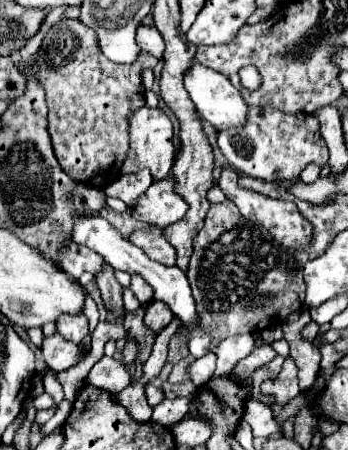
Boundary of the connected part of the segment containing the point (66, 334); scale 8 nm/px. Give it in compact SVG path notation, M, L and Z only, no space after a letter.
M79 315L77 319L73 317L65 317L57 321L57 331L63 335L63 339L79 345L81 339L89 333L89 325L87 325L87 317Z

